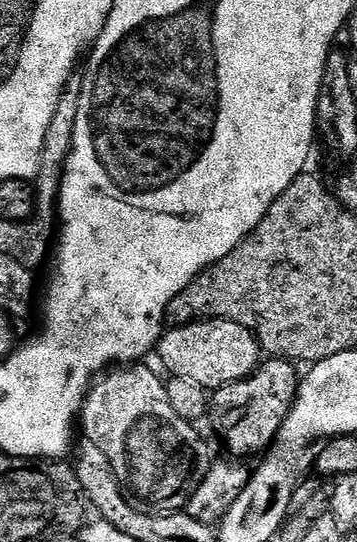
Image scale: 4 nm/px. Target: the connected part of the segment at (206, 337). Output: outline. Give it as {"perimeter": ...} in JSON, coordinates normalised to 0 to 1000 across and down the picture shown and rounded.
{"perimeter":[[[563,589],[507,598],[507,607],[473,605],[443,631],[448,666],[479,694],[546,699],[585,721],[619,718],[717,686],[731,672],[734,637],[689,603],[625,589]]]}

